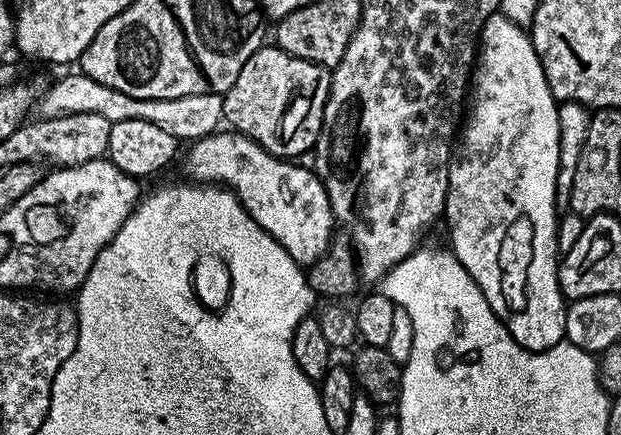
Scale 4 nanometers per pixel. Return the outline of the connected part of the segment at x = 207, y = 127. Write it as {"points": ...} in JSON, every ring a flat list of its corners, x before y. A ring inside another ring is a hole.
{"points":[[73,71,69,77,53,83,52,87,43,92,38,102,38,113,41,118,61,117,64,113,97,113,107,121,121,121,122,119,146,119,146,123,158,123,162,131,170,131,181,142,191,143,202,137,209,137,221,128,224,121,224,99,218,93,203,93,202,95,182,95,182,99,134,99,130,95,122,95,122,91,114,91,94,79,84,76,79,71]]}

